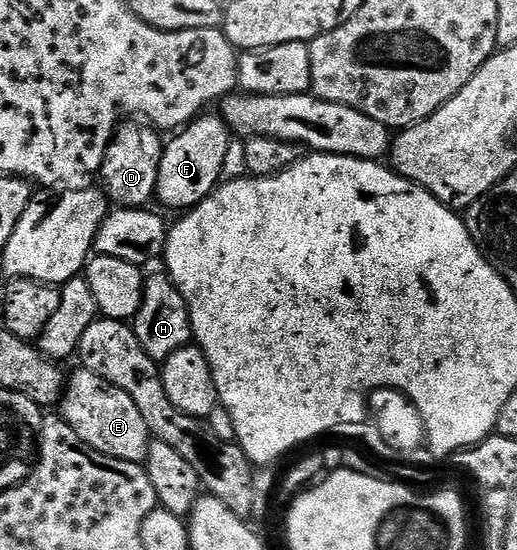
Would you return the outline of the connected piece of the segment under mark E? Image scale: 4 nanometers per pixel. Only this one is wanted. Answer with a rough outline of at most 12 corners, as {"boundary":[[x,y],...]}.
{"boundary":[[70,373],[59,413],[95,452],[140,463],[151,435],[135,400]]}

